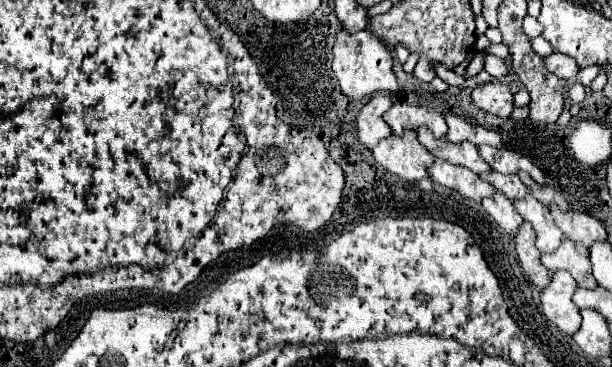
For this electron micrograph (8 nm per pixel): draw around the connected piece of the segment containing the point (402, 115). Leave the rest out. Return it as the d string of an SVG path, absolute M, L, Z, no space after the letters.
M404 102L400 104L394 104L384 120L388 122L388 126L392 128L392 132L396 136L402 136L406 128L410 130L418 130L420 126L426 126L432 130L432 134L436 138L444 138L446 132L448 132L448 126L446 126L446 120L440 112L436 110L428 110L428 108L422 108L422 106L408 106Z

